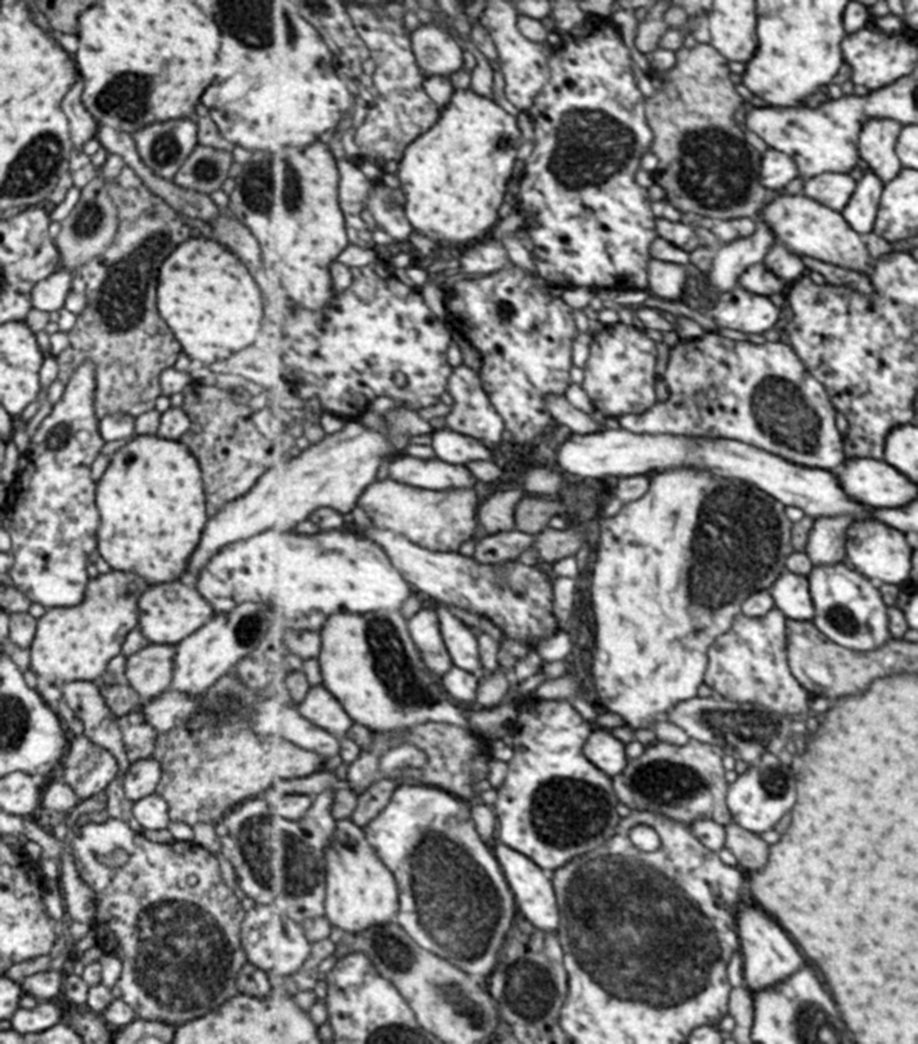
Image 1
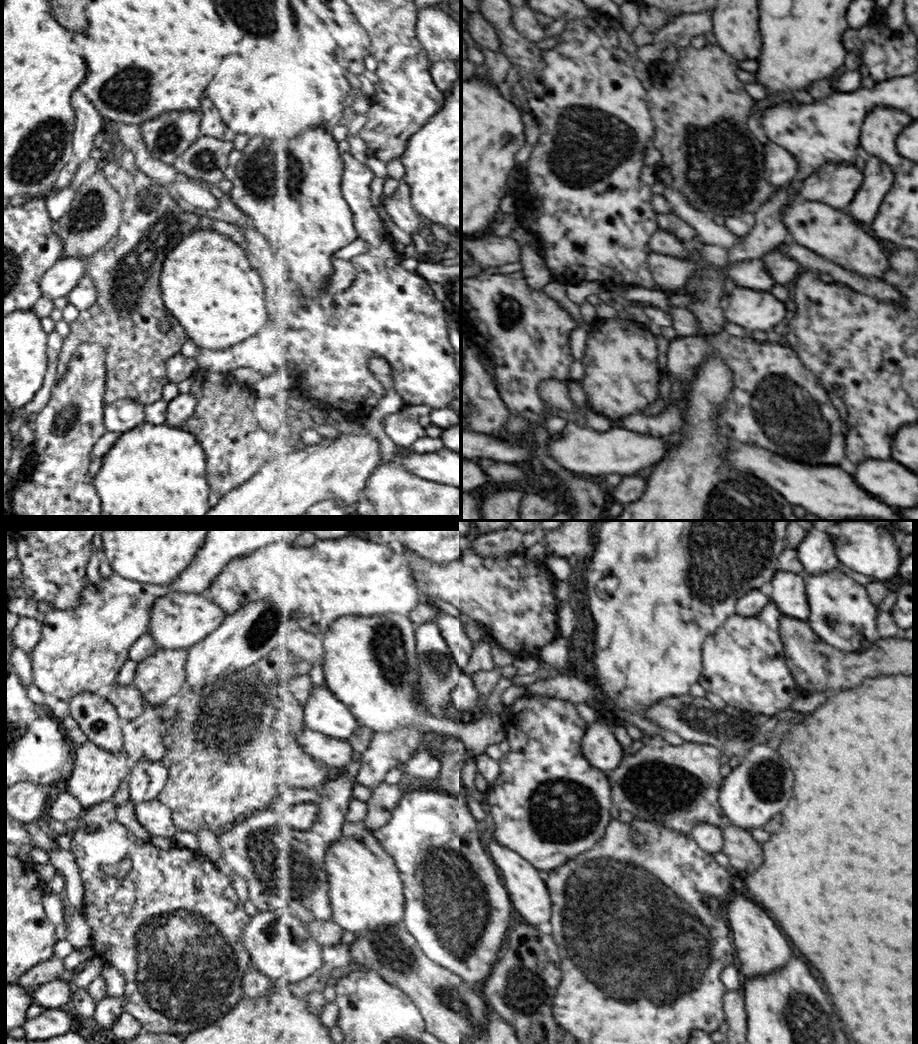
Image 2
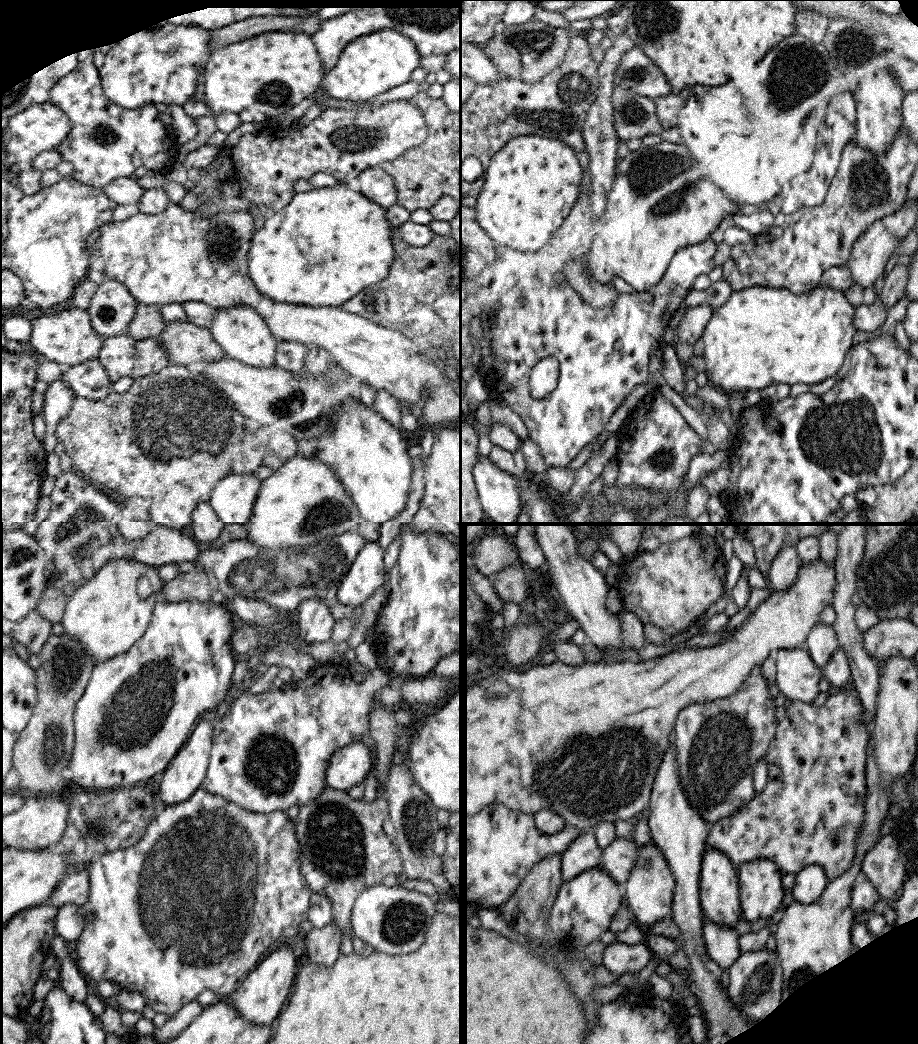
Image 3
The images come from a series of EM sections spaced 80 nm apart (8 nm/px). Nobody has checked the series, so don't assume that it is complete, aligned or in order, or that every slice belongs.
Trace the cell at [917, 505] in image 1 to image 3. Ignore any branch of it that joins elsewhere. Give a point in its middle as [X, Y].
[722, 947]

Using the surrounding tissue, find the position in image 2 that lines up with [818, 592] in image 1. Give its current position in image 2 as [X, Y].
[811, 591]

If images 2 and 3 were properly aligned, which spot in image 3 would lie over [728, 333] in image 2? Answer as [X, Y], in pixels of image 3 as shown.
[761, 659]

